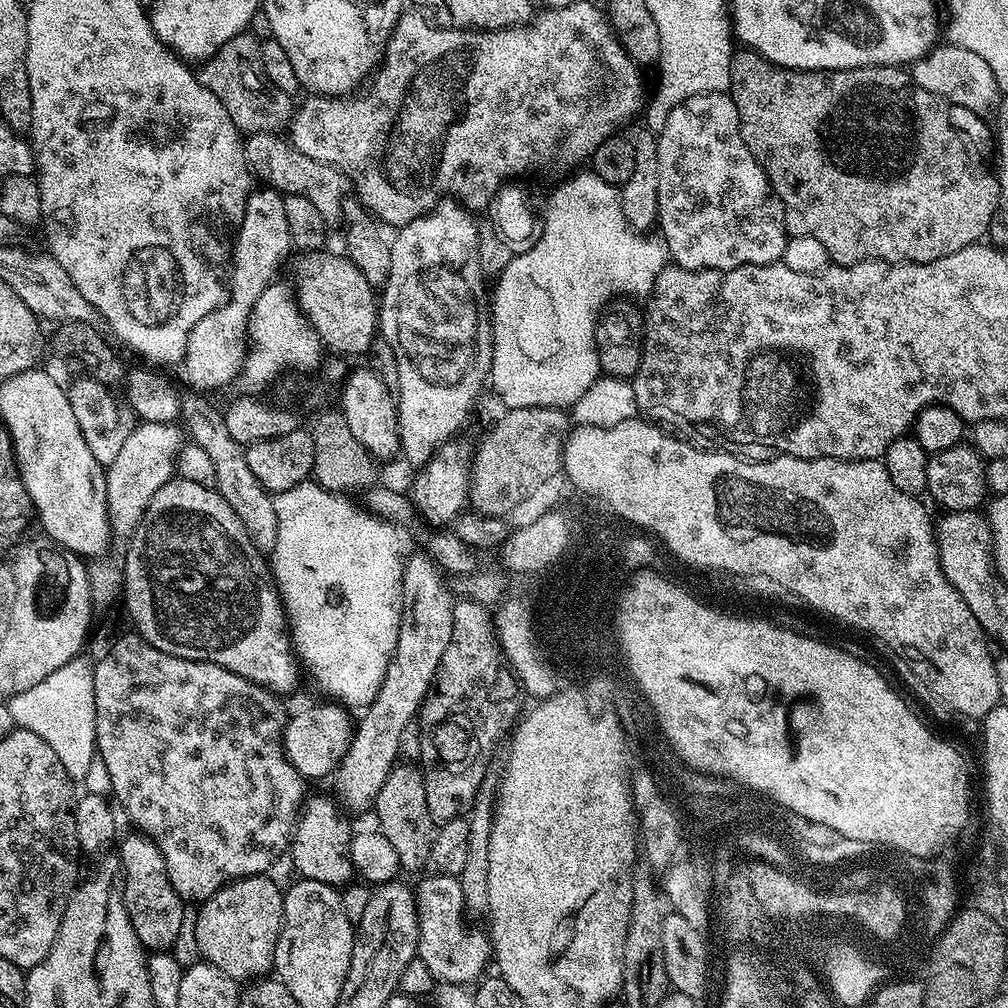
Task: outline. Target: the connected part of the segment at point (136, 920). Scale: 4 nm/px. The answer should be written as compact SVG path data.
M135 834L128 836L120 844L120 864L124 867L122 895L126 914L134 926L138 942L149 953L168 952L176 944L180 931L184 928L185 901L170 886L166 874L166 862L158 846L148 836Z

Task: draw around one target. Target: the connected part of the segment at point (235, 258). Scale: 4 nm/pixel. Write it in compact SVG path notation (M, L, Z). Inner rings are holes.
M264 187L261 192L260 189L253 191L252 195L248 197L244 213L240 219L240 226L234 233L232 251L230 253L230 267L226 272L226 288L230 293L230 299L234 302L246 302L250 306L268 288L269 284L277 279L276 271L279 270L280 263L287 258L288 248L291 249L293 247L290 230L286 226L284 196L271 187Z

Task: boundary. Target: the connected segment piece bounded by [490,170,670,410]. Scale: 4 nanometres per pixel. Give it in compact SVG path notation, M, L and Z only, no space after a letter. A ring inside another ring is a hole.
M580 170L575 173L577 176L572 176L571 178L565 179L564 183L568 186L568 188L584 188L584 196L580 196L580 200L576 200L576 204L584 204L584 208L580 208L580 212L576 212L576 220L580 220L580 228L576 228L576 236L568 236L568 232L564 232L564 220L572 220L572 216L568 216L568 212L560 212L560 204L572 204L572 200L560 200L560 192L556 187L551 189L550 195L548 196L548 205L544 208L544 216L542 212L542 227L539 229L539 236L536 241L533 242L533 245L529 248L523 249L515 258L506 265L504 271L500 273L498 279L495 281L496 284L496 293L492 296L492 321L490 321L490 327L492 329L492 367L490 369L490 388L492 384L492 388L496 391L496 396L498 399L504 403L503 407L505 409L512 409L518 407L548 407L548 408L558 408L558 409L567 409L571 404L576 402L578 398L582 396L586 392L586 390L590 390L590 386L592 383L597 380L597 378L601 375L601 370L599 366L598 360L598 352L595 348L595 328L597 324L597 319L600 316L602 309L611 301L613 298L619 297L619 292L625 292L628 296L644 296L643 298L651 297L652 287L654 286L654 282L658 278L658 274L664 267L669 263L670 257L668 254L668 247L664 245L663 239L655 238L656 240L644 240L648 238L641 238L637 233L633 232L632 227L626 222L626 218L622 214L622 202L620 201L620 188L615 184L607 184L606 182L602 182L602 178L598 178L593 174L591 170Z

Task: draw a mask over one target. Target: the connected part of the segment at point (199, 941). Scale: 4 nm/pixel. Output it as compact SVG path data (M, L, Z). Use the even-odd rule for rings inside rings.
M268 874L258 876L243 876L241 880L234 880L231 884L226 884L220 888L209 900L203 901L199 905L200 913L196 916L196 948L201 952L203 963L212 964L218 970L222 970L222 974L226 974L230 979L237 982L251 982L264 977L273 971L276 962L276 943L280 937L280 928L284 924L284 892L282 888L271 880Z

